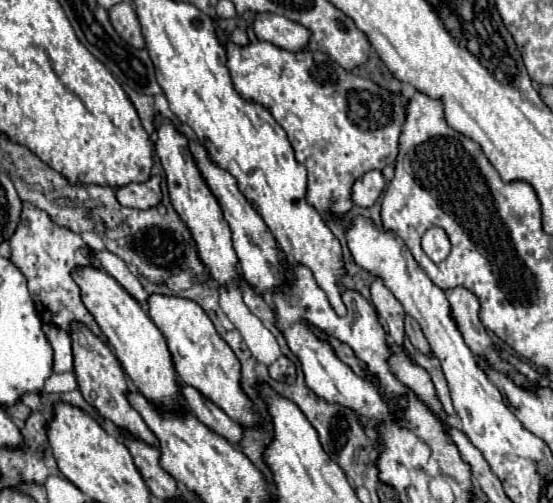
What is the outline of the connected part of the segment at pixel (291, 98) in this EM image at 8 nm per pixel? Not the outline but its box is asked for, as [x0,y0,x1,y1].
[226,41,406,213]

